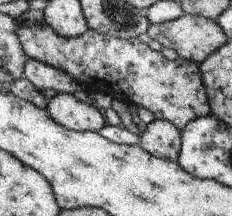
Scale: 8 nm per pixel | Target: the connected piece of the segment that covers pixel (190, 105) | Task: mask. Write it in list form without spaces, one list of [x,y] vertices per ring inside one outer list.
[[[19,22],[18,36],[23,51],[28,58],[46,63],[47,65],[59,68],[70,76],[78,79],[85,89],[90,91],[101,91],[110,94],[127,103],[133,103],[139,107],[149,109],[154,116],[160,120],[167,120],[182,132],[185,126],[201,116],[210,114],[210,103],[202,82],[200,67],[192,61],[179,57],[175,60],[167,60],[161,52],[151,50],[146,43],[139,38],[121,39],[112,35],[97,33],[89,29],[87,33],[76,38],[65,38],[57,35],[57,32],[46,23],[42,26],[29,26]]]

